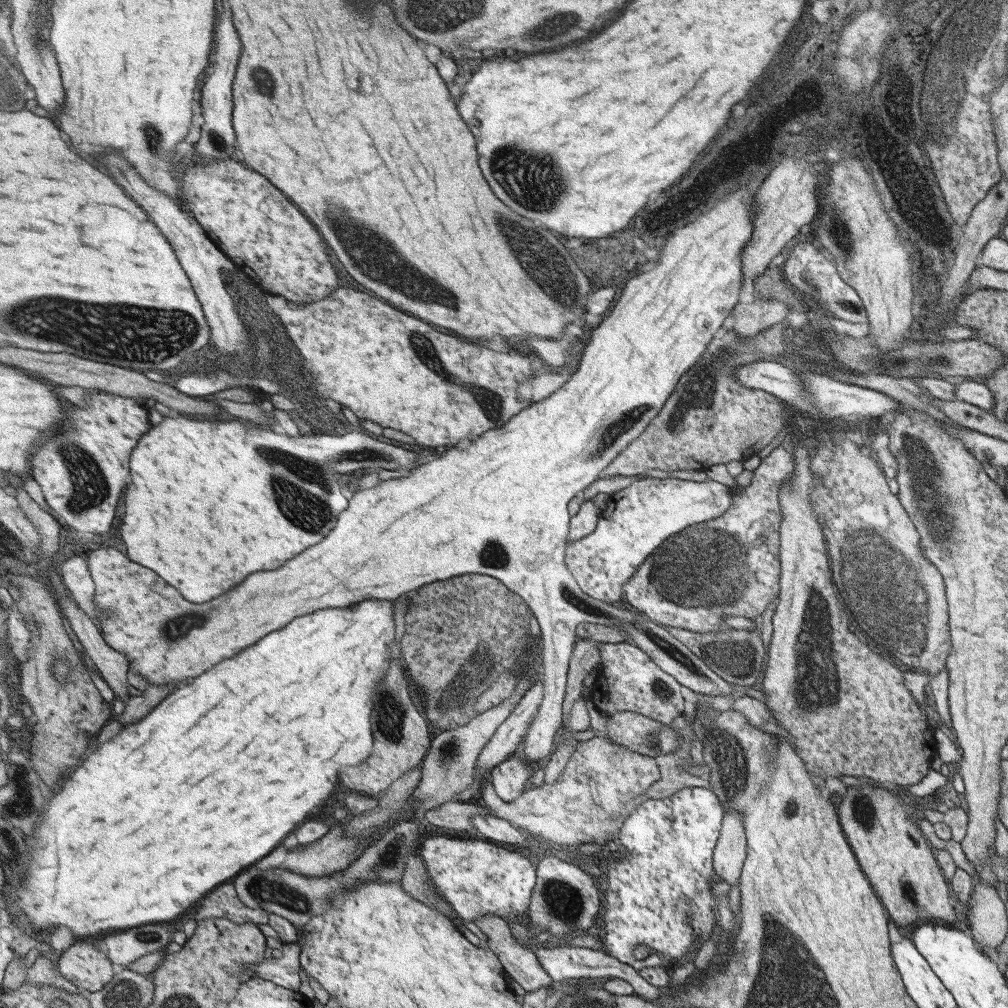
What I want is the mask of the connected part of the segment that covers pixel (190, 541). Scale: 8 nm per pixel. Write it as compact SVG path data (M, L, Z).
M180 414L179 418L164 417L149 430L149 436L141 438L137 452L133 452L133 486L129 484L129 492L125 492L125 518L120 532L128 558L155 570L169 584L175 582L173 586L187 600L199 604L229 592L251 572L281 568L305 548L319 544L335 528L339 514L345 510L345 495L337 482L321 484L295 478L287 466L271 464L261 450L281 450L297 458L339 458L343 456L341 448L343 442L329 434L289 436L267 427L254 432L239 419L211 422L211 418L191 420Z

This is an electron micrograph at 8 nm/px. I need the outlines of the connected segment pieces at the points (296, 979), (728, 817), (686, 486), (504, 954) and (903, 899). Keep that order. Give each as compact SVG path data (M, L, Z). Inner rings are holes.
M297 942L284 943L283 951L284 955L281 958L271 957L261 963L257 963L254 971L261 978L297 991L301 988L302 978L299 970L303 969L300 964L302 946L299 946Z
M725 811L719 828L719 837L713 847L713 870L729 886L737 883L741 875L747 844L741 815L737 811Z
M639 478L639 480L633 481L631 485L623 488L623 490L619 490L615 493L611 493L609 495L609 499L607 500L608 504L605 510L601 510L601 514L599 514L599 519L597 519L597 523L595 523L595 528L588 535L582 536L580 540L572 541L567 544L567 547L564 551L565 561L568 564L568 572L573 576L576 580L576 584L583 590L585 593L588 593L590 597L597 599L601 603L611 603L615 602L615 600L619 600L621 598L621 587L624 587L624 584L628 583L628 580L631 580L631 577L635 575L636 570L638 570L639 566L647 560L647 557L651 555L653 551L664 543L664 541L669 538L673 534L677 534L679 531L692 531L693 527L698 526L700 523L705 523L708 520L716 519L719 515L723 515L725 510L729 508L732 504L732 493L730 490L723 484L713 481L711 479L706 479L703 482L695 482L691 480L680 480L677 478L668 478L668 479L657 479L657 478Z
M493 914L475 920L477 928L487 936L486 944L496 953L512 980L526 992L548 986L551 977L539 966L531 948L522 947L513 940L507 922Z
M859 784L846 787L846 792L839 799L840 825L843 824L845 836L848 843L852 845L856 860L860 864L865 876L869 876L869 884L873 884L876 896L881 896L881 904L888 910L889 916L893 918L895 926L909 926L917 920L943 920L943 922L955 921L955 914L949 906L947 898L947 886L945 880L933 860L933 854L923 840L921 832L913 824L913 820L907 816L905 808L901 802L893 802L891 790L874 787L867 784Z

